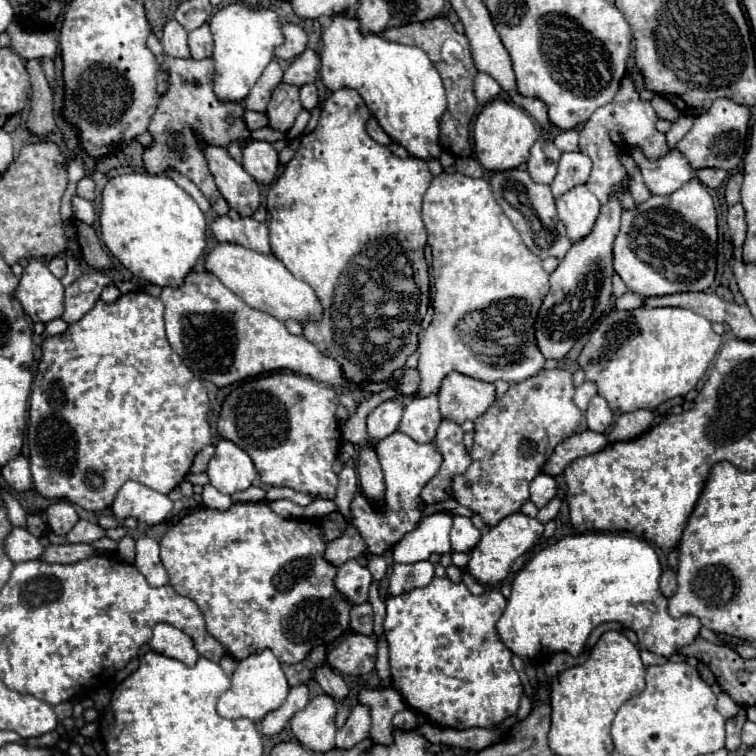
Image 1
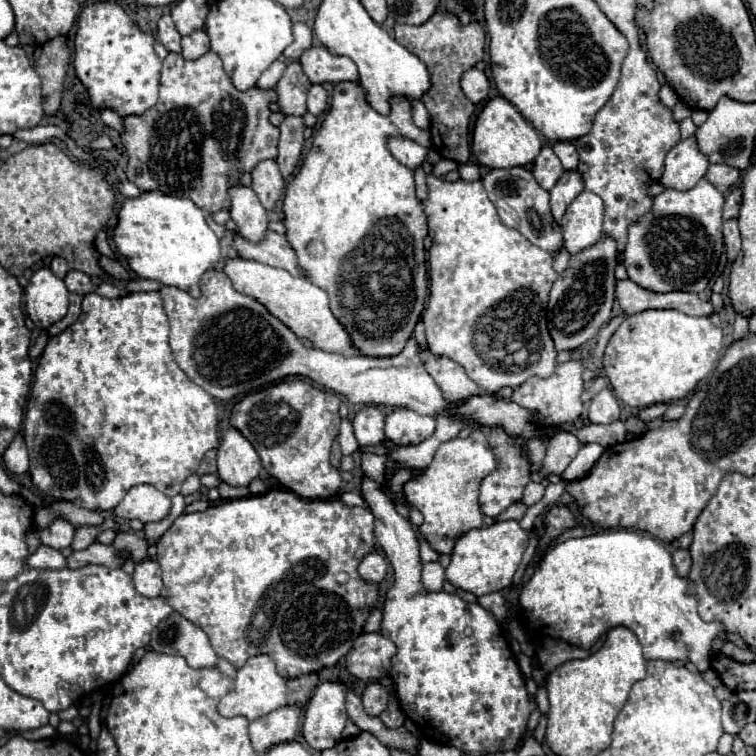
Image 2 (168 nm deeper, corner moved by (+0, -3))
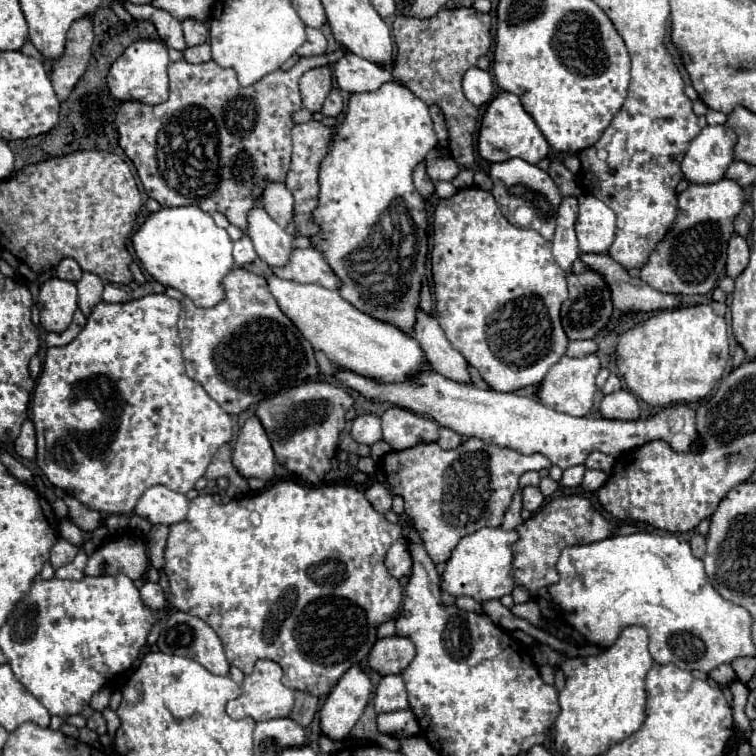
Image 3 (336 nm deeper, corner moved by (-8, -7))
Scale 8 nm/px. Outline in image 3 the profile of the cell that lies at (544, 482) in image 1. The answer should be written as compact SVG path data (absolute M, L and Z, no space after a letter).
M525 486L521 494L523 494L523 508L529 512L537 512L541 508L541 504L545 502L543 494L535 486Z

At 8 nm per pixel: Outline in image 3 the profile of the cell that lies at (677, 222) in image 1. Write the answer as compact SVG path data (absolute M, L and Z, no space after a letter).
M723 178L713 184L689 184L685 192L679 194L679 214L673 230L657 244L657 250L649 256L649 262L641 268L641 280L647 282L651 288L665 292L665 294L707 294L717 286L719 276L725 270L727 258L727 244L733 236L733 220L745 206L745 192L743 188L729 178Z

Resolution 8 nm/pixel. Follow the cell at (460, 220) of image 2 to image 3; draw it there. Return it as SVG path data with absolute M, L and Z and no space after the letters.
M463 188L455 196L439 200L435 208L431 270L435 282L435 318L449 342L481 372L483 380L497 392L541 384L549 368L565 354L569 342L559 318L561 304L567 298L567 276L553 262L551 242L535 230L511 224L501 214L491 192Z

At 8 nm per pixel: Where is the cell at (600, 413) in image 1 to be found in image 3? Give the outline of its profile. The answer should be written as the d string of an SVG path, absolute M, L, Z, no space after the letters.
M619 390L607 394L601 400L601 416L613 420L637 420L639 418L639 400L629 390Z

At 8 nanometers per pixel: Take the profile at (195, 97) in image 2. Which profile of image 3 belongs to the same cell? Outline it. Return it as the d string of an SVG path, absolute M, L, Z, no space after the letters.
M323 54L323 56L311 56L311 58L299 58L295 62L295 66L291 70L275 70L271 74L267 74L265 78L261 78L259 82L255 82L253 86L247 86L243 88L239 82L237 82L237 74L231 70L231 68L221 68L217 62L209 60L205 64L189 64L185 60L181 62L171 62L169 64L169 98L161 104L143 104L143 102L137 102L137 100L129 100L129 102L123 102L117 110L117 130L119 130L119 146L123 148L123 152L127 154L127 158L133 162L143 186L145 186L145 192L149 198L155 198L161 206L199 206L201 210L205 212L221 212L227 216L227 220L241 228L243 232L247 232L247 212L255 206L255 202L261 198L265 186L269 182L285 182L285 176L289 172L289 166L291 166L291 128L293 128L293 114L297 110L303 108L301 104L301 94L299 94L299 78L311 70L311 68L317 68L317 66L323 66L323 64L331 64L331 56L329 54Z

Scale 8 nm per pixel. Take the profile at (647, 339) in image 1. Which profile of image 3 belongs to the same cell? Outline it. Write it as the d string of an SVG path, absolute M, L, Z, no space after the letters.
M709 304L663 310L621 334L617 344L617 368L627 388L651 406L699 402L707 398L721 380L727 360L727 324Z

